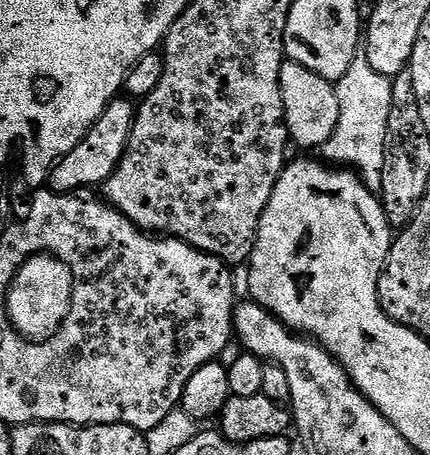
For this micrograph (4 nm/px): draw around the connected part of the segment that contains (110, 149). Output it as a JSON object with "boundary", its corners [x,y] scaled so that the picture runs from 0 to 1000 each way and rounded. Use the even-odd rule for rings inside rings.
{"boundary":[[[305,215],[263,218],[260,229],[237,248],[233,264],[209,284],[209,292],[200,292],[200,301],[191,301],[191,310],[181,310],[181,319],[172,319],[172,327],[153,336],[153,345],[144,345],[121,365],[109,409],[126,420],[193,420],[240,407],[265,380],[265,371],[274,371],[293,336],[293,319],[302,310],[302,284],[316,264],[316,240],[319,229]]]}

